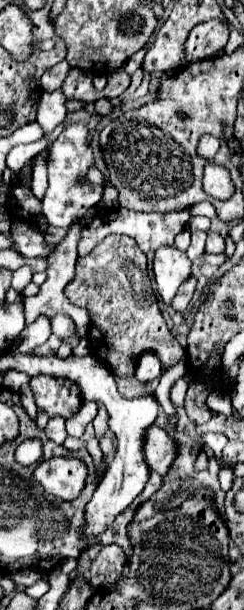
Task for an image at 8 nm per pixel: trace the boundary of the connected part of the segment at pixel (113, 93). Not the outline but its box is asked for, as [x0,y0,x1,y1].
[103,69,131,99]

